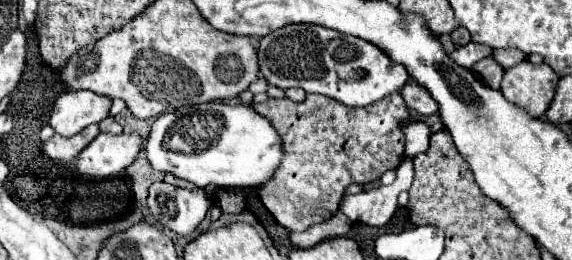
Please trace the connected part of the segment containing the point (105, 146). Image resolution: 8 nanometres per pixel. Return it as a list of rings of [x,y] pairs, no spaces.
[[[100,133],[74,161],[78,173],[92,175],[95,179],[112,179],[120,175],[122,169],[134,163],[138,153],[144,149],[144,139],[140,133]]]

